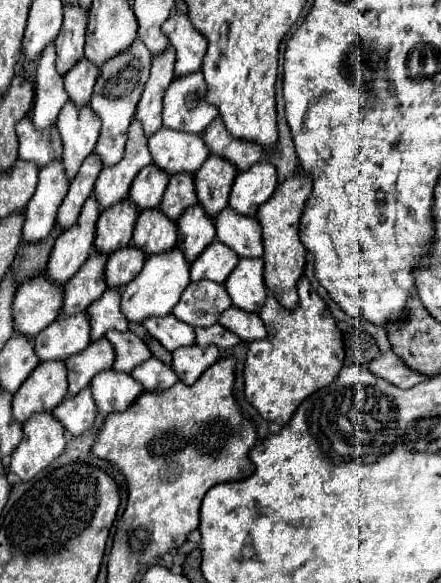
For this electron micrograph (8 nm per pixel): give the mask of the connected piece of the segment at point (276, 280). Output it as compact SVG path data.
M305 173L301 175L293 175L291 179L285 179L275 193L271 195L271 199L267 203L263 203L257 211L257 219L263 227L263 261L265 261L265 285L269 289L269 293L287 309L293 311L299 303L297 297L297 281L303 275L305 269L305 247L299 241L299 219L303 215L305 203L311 195L311 183L309 177Z

